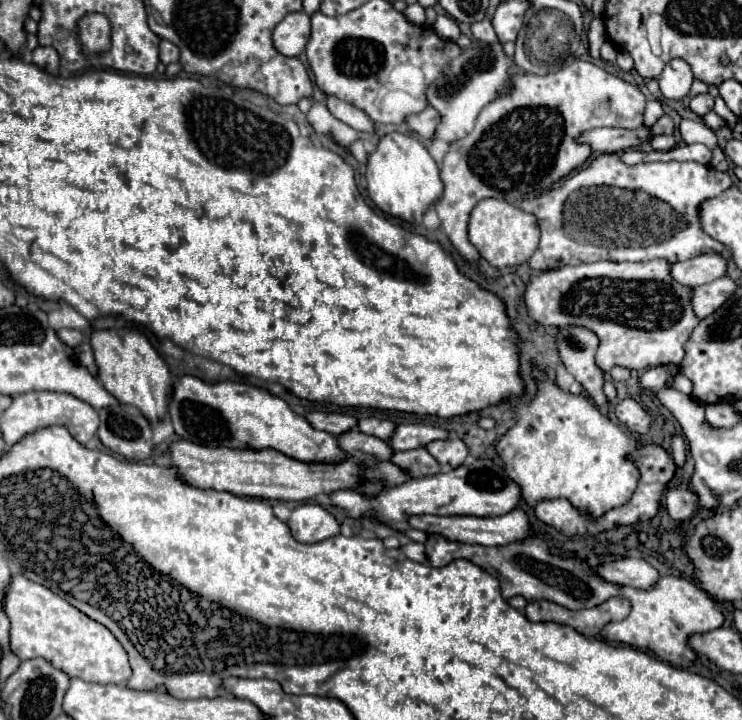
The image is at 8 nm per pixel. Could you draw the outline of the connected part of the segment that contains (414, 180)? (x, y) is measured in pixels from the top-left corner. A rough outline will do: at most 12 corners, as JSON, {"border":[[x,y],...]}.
{"border":[[412,136],[380,138],[368,196],[420,224],[442,196],[438,166]]}

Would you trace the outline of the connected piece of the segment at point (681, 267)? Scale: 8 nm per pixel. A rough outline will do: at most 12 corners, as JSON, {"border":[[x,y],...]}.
{"border":[[702,254],[670,266],[670,276],[696,288],[726,274],[726,260]]}

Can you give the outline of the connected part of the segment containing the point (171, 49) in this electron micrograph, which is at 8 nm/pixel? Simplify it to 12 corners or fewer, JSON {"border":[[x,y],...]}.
{"border":[[160,40],[162,64],[178,62],[178,48],[168,40]]}

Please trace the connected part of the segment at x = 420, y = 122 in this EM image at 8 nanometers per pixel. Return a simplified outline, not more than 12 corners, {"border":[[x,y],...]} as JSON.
{"border":[[432,106],[410,114],[406,124],[422,138],[432,138],[440,114]]}

